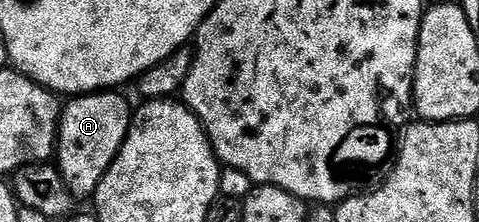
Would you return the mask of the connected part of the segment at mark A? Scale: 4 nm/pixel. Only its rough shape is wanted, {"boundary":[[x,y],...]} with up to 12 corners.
{"boundary":[[115,89],[63,103],[54,162],[91,199],[132,126]]}

